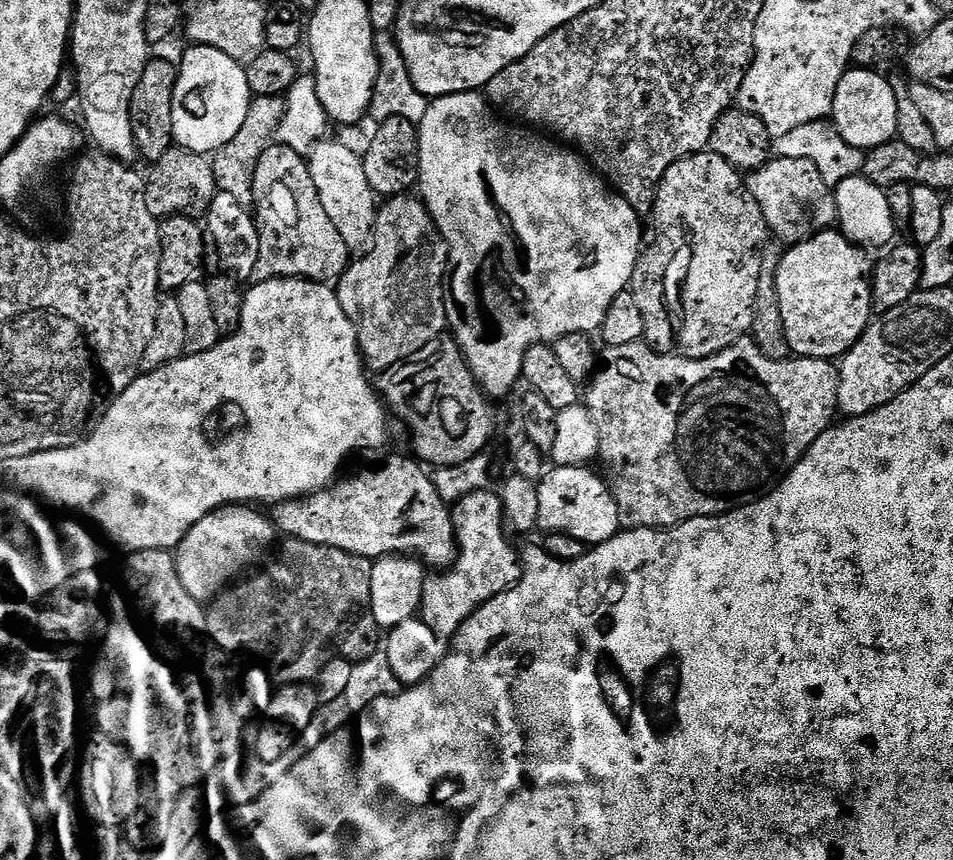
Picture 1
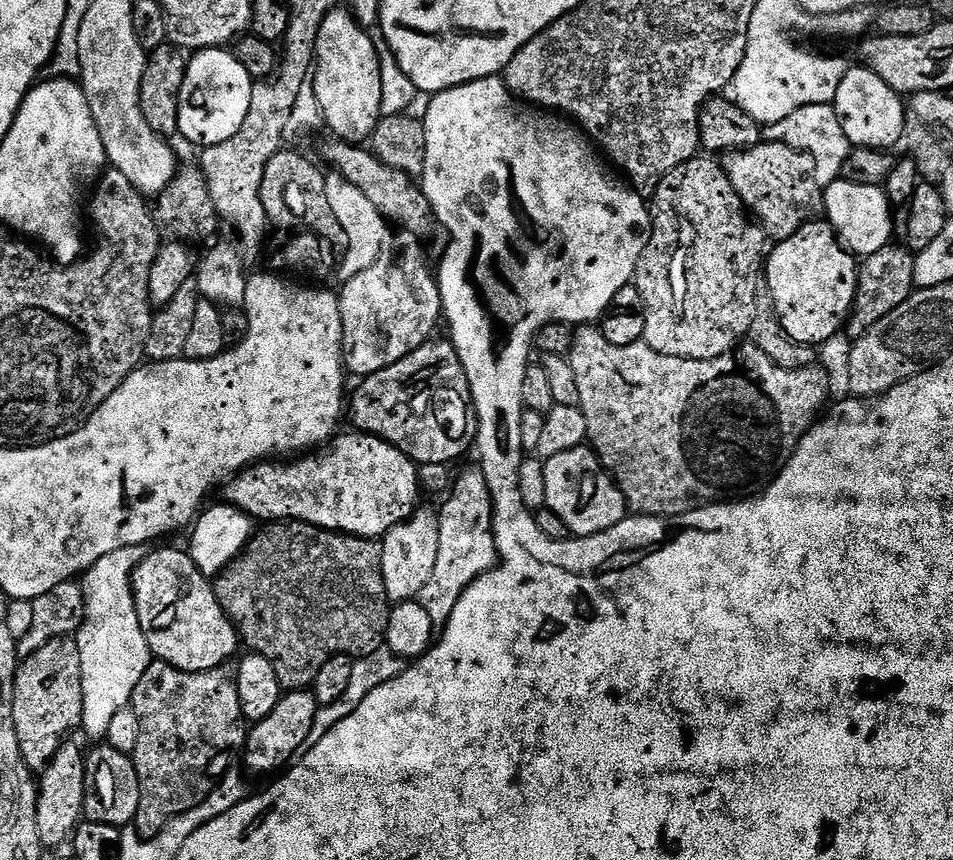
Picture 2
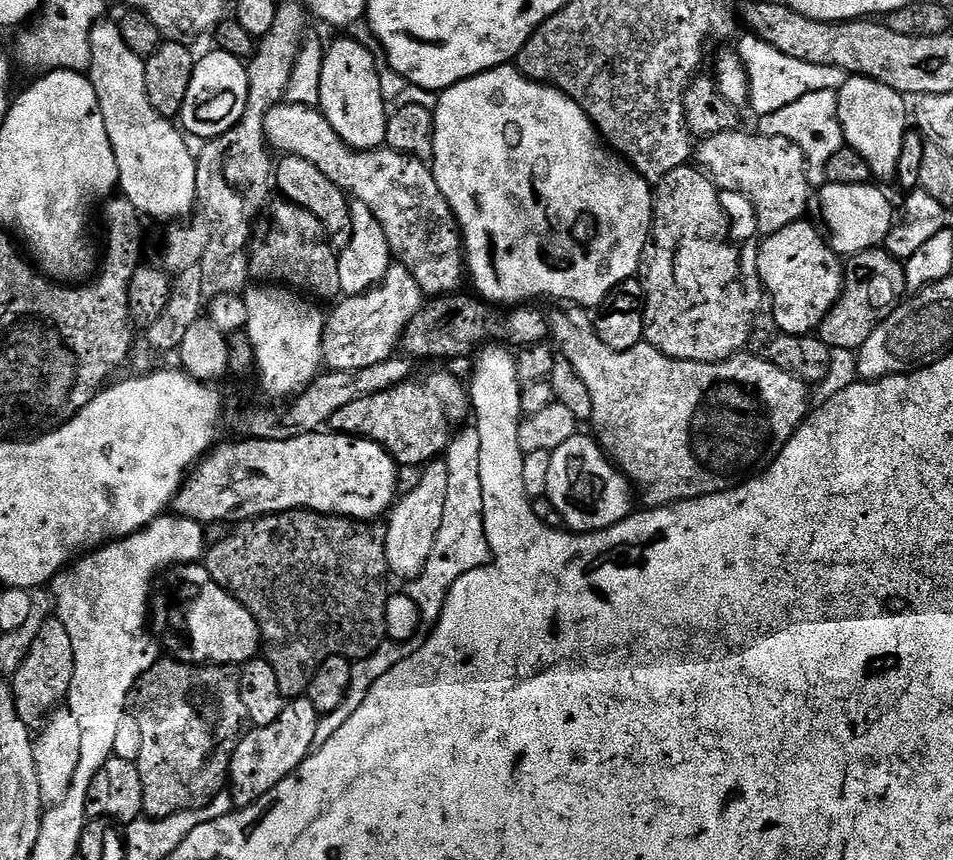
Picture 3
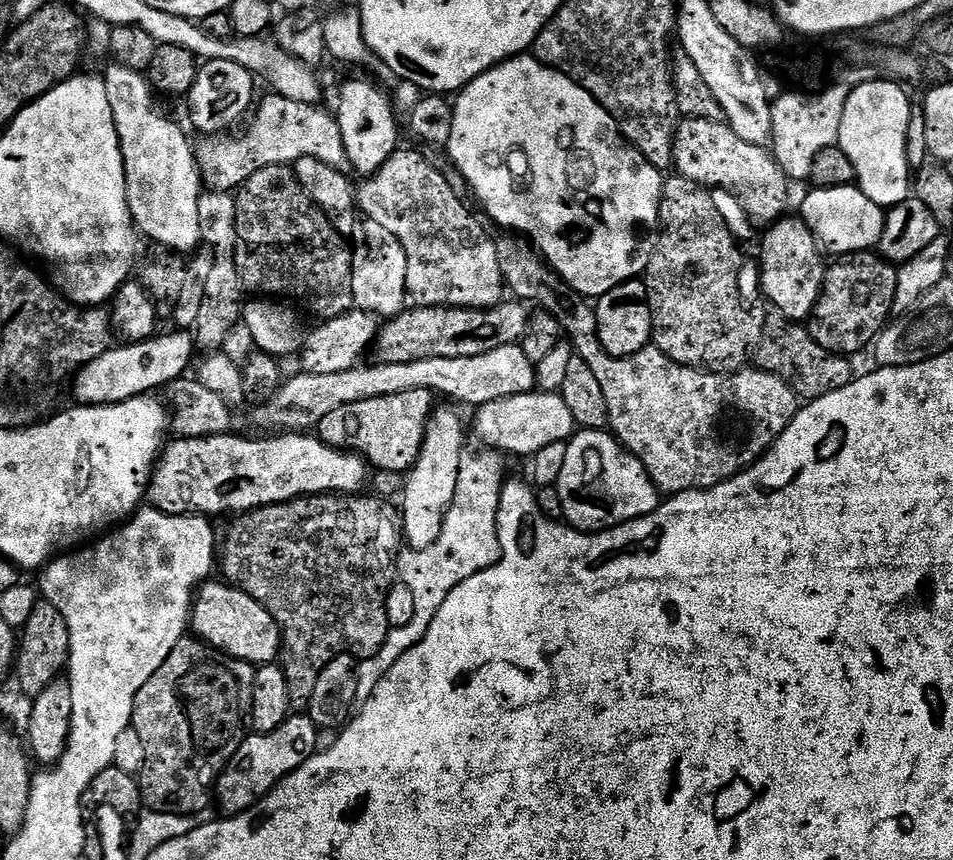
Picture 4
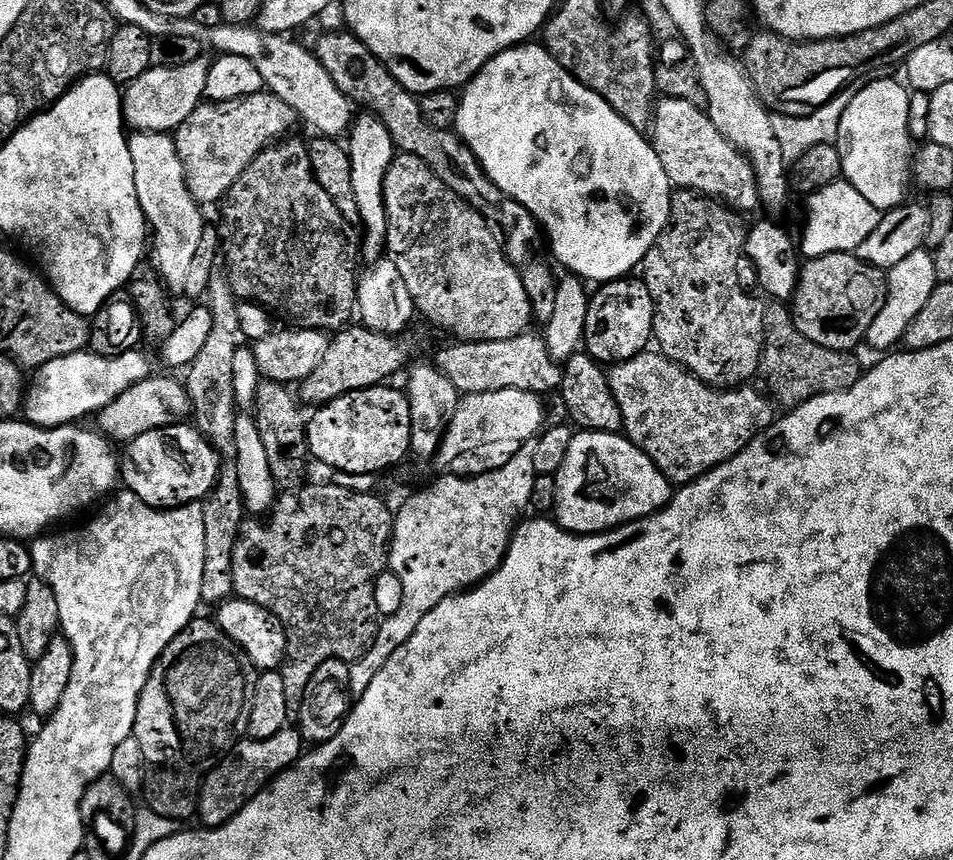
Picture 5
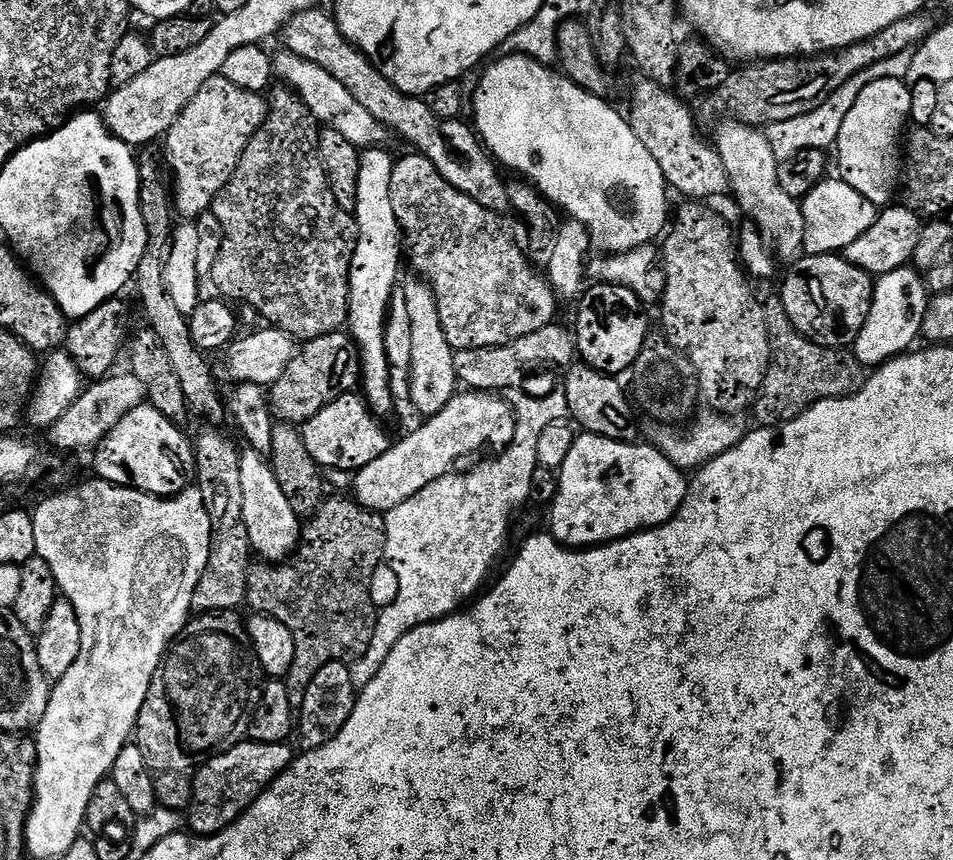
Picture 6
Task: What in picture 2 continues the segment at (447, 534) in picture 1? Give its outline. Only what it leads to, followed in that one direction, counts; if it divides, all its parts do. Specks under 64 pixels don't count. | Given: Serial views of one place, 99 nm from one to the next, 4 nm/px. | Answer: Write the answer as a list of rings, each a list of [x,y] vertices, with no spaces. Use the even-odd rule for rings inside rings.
[[[348,430],[345,436],[337,435],[319,454],[304,454],[287,462],[254,464],[227,481],[223,485],[222,493],[224,492],[228,499],[225,501],[231,507],[245,512],[256,522],[300,520],[304,524],[313,524],[315,528],[324,528],[327,532],[382,538],[391,528],[412,517],[412,513],[421,503],[422,491],[417,469],[417,465],[412,463],[405,452],[386,443],[382,438],[369,436],[359,430]]]

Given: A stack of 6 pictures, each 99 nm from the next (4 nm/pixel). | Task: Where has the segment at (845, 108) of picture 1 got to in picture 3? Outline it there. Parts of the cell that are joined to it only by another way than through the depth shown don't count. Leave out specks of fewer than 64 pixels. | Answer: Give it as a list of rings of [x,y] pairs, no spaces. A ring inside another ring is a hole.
[[[865,76],[849,78],[836,93],[836,97],[838,98],[838,118],[844,131],[845,145],[858,150],[858,154],[862,154],[862,158],[866,158],[872,175],[877,181],[895,181],[898,170],[898,154],[902,154],[904,135],[910,131],[910,108],[909,105],[908,108],[904,105],[905,97],[901,93],[895,92],[890,86],[880,84],[877,80],[871,80]]]

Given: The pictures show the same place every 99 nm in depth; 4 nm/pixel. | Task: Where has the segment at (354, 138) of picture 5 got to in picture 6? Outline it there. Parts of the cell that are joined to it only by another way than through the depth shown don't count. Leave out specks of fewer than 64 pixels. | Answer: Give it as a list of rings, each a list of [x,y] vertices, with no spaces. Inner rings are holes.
[[[381,146],[365,148],[360,153],[354,209],[356,249],[354,258],[350,262],[350,294],[348,295],[348,322],[346,325],[347,331],[356,341],[356,347],[360,349],[360,379],[363,398],[373,413],[380,418],[385,418],[384,416],[388,416],[392,412],[394,369],[388,362],[384,325],[388,323],[388,307],[392,305],[392,297],[397,291],[396,279],[400,276],[400,255],[405,255],[406,252],[406,241],[400,231],[400,223],[394,214],[394,206],[390,203],[390,182],[392,181],[394,156],[391,156],[387,150],[387,147]]]

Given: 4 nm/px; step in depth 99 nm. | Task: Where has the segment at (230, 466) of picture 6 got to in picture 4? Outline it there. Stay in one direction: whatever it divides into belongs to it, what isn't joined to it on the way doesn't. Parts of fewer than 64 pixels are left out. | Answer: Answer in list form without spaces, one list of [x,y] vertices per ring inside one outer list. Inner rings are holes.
[[[228,190],[201,191],[198,218],[201,241],[210,249],[214,263],[210,266],[210,274],[206,274],[202,311],[198,313],[194,340],[204,350],[216,350],[223,345],[232,327],[241,321],[240,303],[246,297],[244,283],[236,272],[236,196]]]

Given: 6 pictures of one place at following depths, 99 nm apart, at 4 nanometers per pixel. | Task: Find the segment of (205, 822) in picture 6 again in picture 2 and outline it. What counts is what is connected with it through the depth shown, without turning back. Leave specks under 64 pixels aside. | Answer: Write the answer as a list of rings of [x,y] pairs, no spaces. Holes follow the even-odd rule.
[[[301,690],[281,695],[278,706],[270,710],[268,717],[251,725],[242,753],[245,766],[252,772],[279,773],[287,769],[304,748],[306,738],[310,738],[310,730],[314,726],[317,711],[318,705],[311,691]]]

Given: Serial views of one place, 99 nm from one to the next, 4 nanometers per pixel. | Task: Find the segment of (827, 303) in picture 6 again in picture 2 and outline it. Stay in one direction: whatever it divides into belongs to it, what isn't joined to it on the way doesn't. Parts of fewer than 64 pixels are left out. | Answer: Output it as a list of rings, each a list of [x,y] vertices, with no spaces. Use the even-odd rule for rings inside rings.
[[[889,246],[878,250],[878,254],[863,257],[856,278],[856,300],[852,304],[852,315],[846,321],[846,336],[848,332],[849,341],[859,340],[878,322],[882,322],[882,318],[886,318],[886,314],[890,314],[890,310],[898,310],[898,306],[902,306],[902,302],[906,302],[906,298],[911,296],[914,291],[913,278],[914,256],[909,249],[903,246]]]

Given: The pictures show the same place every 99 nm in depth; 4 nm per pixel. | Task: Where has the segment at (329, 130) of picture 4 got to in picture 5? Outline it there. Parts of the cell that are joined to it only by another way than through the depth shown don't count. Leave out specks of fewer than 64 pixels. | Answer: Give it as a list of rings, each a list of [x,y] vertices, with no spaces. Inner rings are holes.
[[[269,90],[230,102],[202,102],[197,106],[174,133],[186,186],[197,204],[219,205],[256,155],[269,144],[287,137],[295,124],[298,124],[295,110]]]

